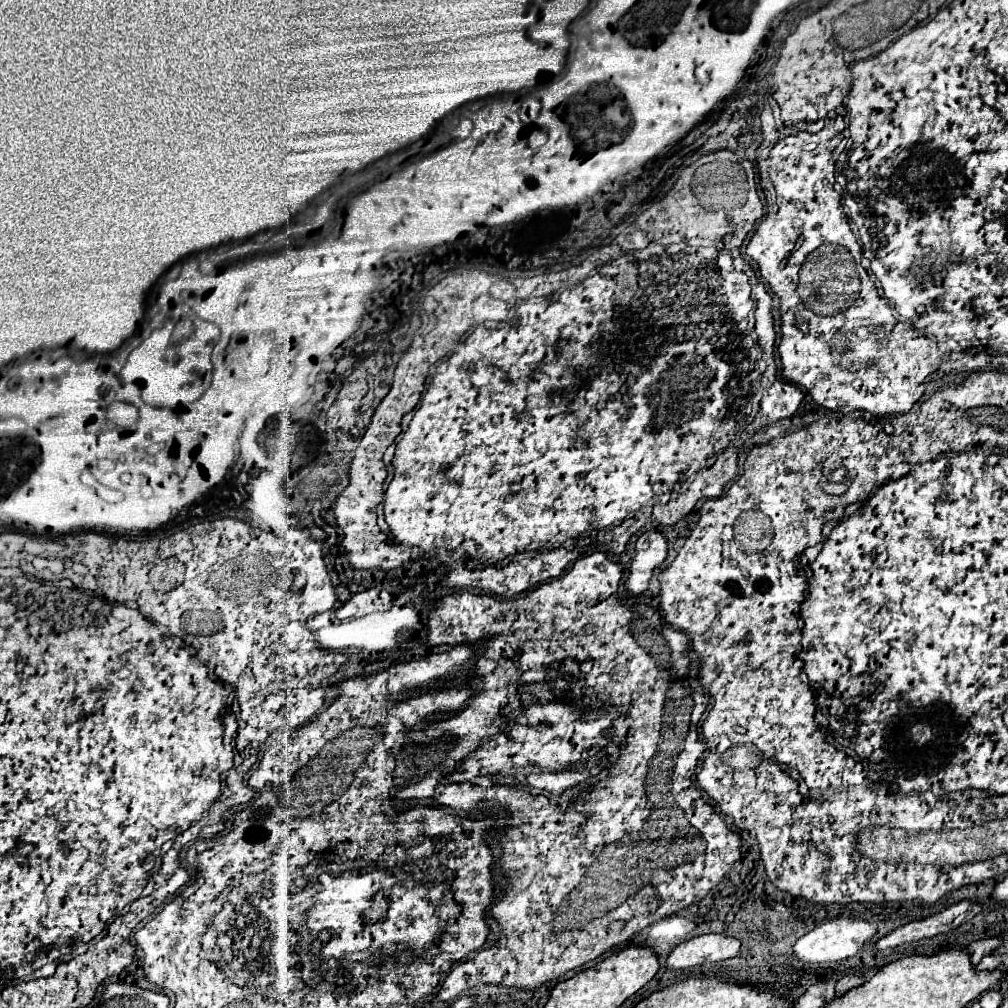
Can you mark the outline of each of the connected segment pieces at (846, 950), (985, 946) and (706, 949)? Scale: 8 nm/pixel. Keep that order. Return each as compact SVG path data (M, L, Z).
M841 917L833 919L829 923L823 923L809 931L807 935L799 937L797 943L793 945L793 955L801 961L811 961L811 963L831 963L831 961L843 961L853 955L857 955L867 943L873 941L877 933L877 927L871 921L865 919L851 919L851 917Z
M1000 936L982 939L971 943L971 945L967 947L967 951L971 956L973 967L976 968L981 961L981 958L989 954L989 951L997 949L1001 943L1002 939Z
M699 935L677 945L667 959L667 967L689 969L705 961L723 961L723 959L735 957L739 953L739 947L741 947L741 941L735 937Z

